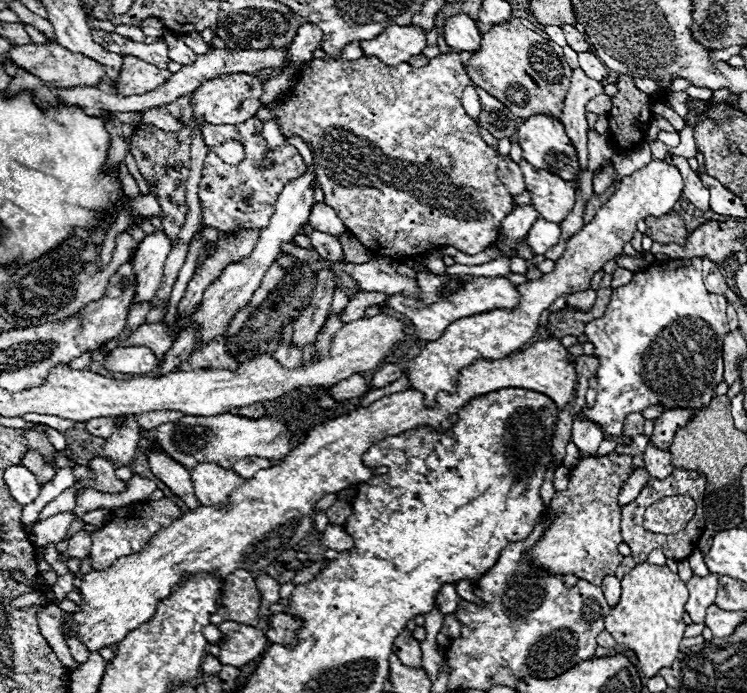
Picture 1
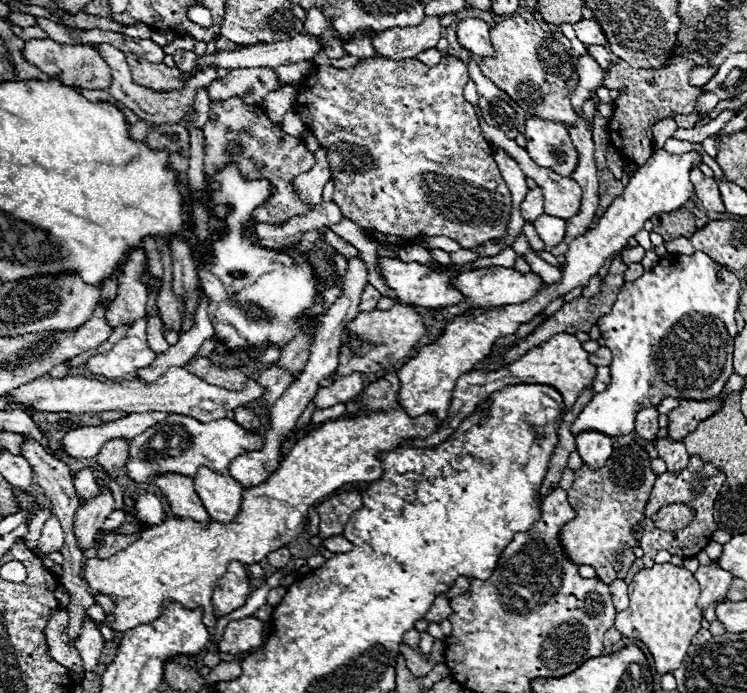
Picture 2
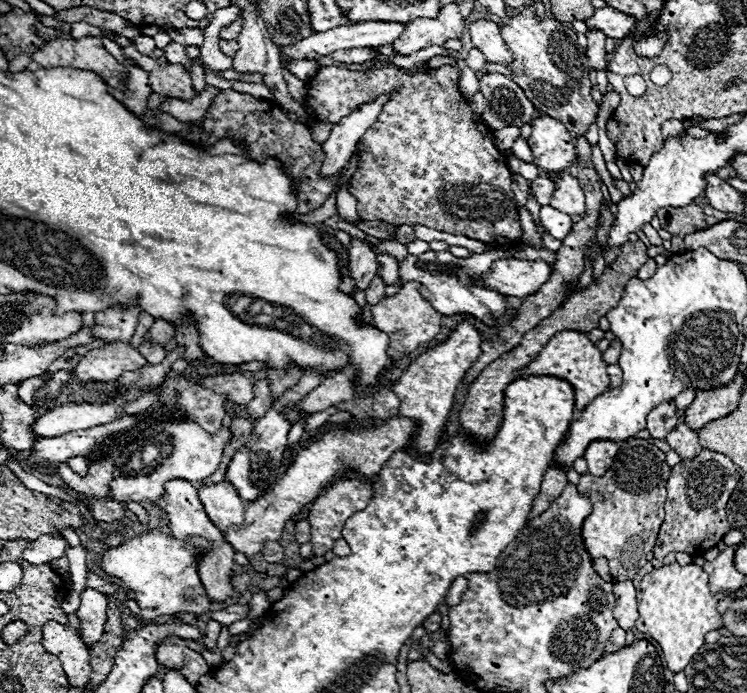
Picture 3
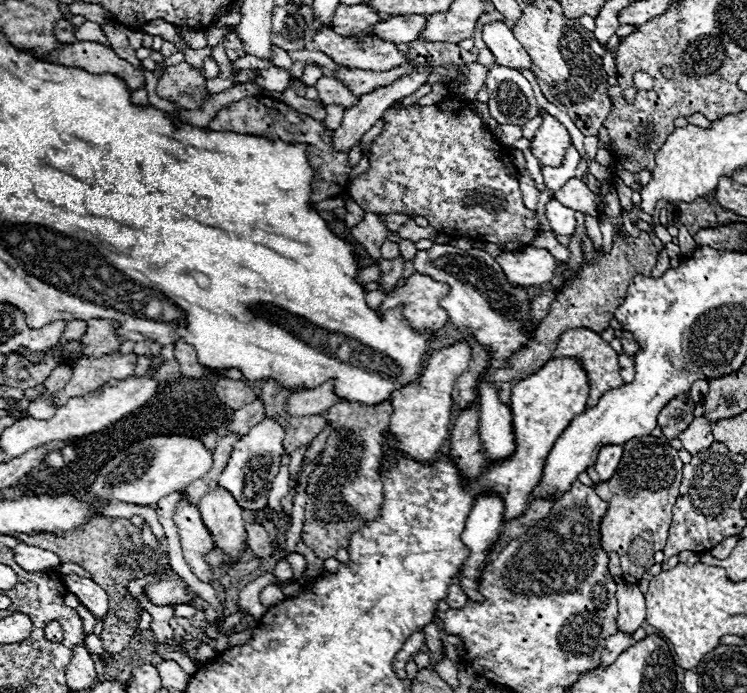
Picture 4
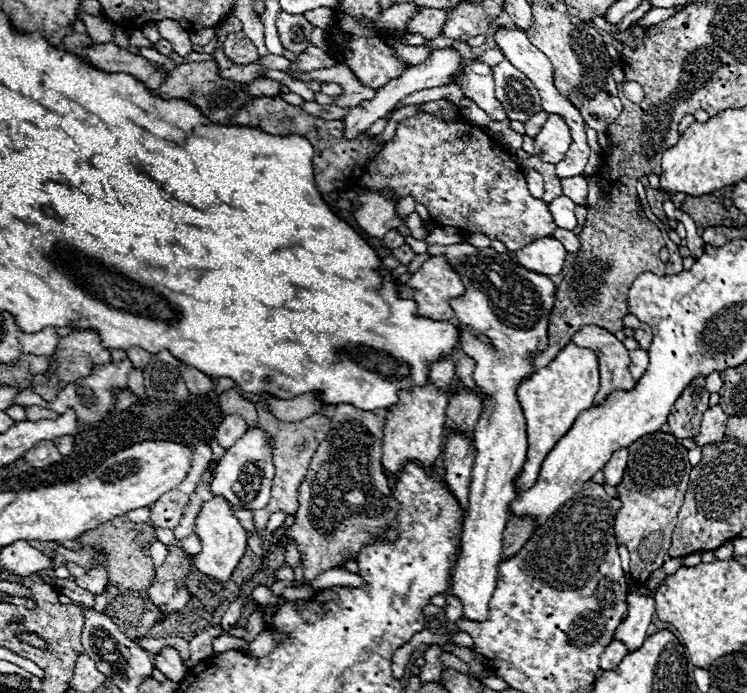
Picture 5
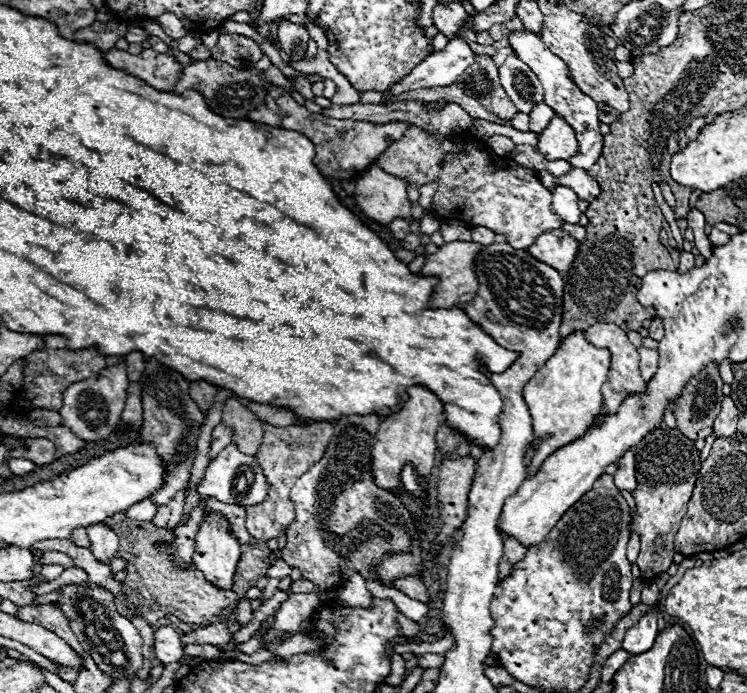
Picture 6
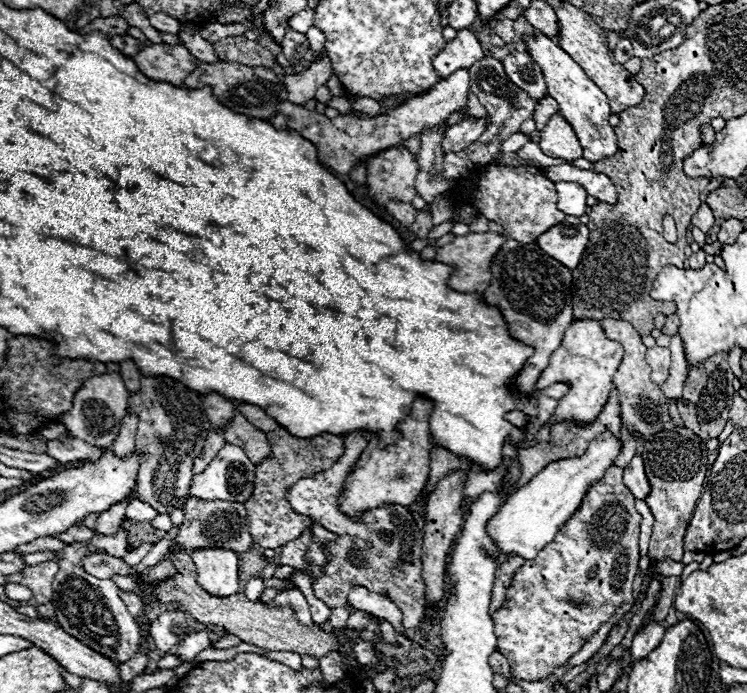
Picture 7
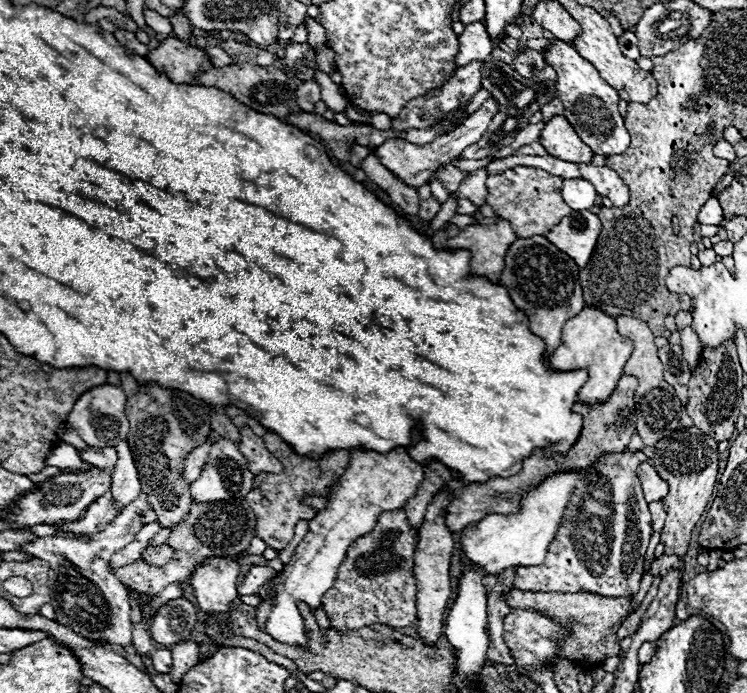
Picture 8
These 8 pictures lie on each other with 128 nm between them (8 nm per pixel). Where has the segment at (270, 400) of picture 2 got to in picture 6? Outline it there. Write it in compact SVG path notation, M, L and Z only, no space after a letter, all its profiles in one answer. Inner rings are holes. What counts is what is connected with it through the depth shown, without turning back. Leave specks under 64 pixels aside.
M220 422L214 430L212 430L212 448L210 448L210 458L216 458L218 452L222 448L226 448L228 444L232 444L232 436L234 430L230 426L226 426L224 422Z

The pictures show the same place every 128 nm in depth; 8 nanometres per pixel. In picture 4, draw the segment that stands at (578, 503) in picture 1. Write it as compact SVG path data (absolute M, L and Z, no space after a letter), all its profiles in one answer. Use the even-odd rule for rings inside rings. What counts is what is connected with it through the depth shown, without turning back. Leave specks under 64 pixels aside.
M642 436L642 440L628 440L624 444L622 460L610 480L592 484L594 492L608 502L606 516L602 516L600 522L600 546L620 556L624 582L638 584L642 574L656 564L654 552L666 546L672 506L682 480L682 466L678 450L670 448L666 438Z

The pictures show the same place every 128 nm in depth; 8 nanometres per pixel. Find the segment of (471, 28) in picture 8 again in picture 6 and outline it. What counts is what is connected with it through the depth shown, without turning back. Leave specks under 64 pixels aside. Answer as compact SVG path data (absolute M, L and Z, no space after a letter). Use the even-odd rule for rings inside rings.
M452 38L444 50L434 52L426 56L414 72L410 72L406 78L400 82L392 84L386 92L384 98L394 98L402 92L408 90L418 90L418 88L436 88L436 86L450 86L458 80L458 76L474 64L476 54L470 50L470 46L462 38Z

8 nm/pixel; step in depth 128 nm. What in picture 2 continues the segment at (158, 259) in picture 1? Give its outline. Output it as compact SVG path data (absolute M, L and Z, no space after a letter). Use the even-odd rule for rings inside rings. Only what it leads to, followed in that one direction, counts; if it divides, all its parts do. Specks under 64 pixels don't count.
M140 246L132 252L130 262L124 266L124 276L120 278L118 294L108 306L106 320L112 328L120 324L132 324L138 318L146 316L146 302L148 302L148 288L142 282L144 266L148 264L146 250Z

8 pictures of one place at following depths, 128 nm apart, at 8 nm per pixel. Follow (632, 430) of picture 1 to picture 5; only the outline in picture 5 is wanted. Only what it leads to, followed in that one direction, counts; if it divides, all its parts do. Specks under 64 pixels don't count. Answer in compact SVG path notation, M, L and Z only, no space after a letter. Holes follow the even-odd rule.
M704 376L692 380L670 410L670 434L676 438L694 438L698 434L702 416L708 410L708 398L710 394L704 390Z

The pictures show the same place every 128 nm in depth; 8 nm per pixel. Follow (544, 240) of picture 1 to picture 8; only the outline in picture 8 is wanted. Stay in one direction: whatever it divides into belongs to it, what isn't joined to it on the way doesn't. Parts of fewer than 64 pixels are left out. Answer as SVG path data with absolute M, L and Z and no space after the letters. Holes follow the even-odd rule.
M570 178L570 180L562 182L562 198L572 210L586 210L586 208L594 206L598 192L594 190L594 186L588 180Z

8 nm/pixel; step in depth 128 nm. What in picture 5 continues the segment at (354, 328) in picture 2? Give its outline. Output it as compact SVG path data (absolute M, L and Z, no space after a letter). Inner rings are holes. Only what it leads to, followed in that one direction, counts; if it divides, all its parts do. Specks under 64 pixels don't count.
M430 258L418 272L400 288L400 298L412 298L416 302L416 314L430 320L450 320L454 310L448 300L458 298L464 292L464 284L458 274L452 272L444 258Z

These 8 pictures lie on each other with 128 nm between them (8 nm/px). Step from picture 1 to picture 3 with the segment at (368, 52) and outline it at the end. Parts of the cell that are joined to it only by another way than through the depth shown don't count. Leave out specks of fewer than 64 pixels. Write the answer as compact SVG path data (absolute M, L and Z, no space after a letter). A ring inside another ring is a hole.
M458 4L444 6L440 16L426 18L426 20L414 20L406 24L402 36L394 40L392 48L400 56L408 56L412 52L418 52L428 46L444 46L450 38L460 38L462 30L466 28L464 18L458 14Z

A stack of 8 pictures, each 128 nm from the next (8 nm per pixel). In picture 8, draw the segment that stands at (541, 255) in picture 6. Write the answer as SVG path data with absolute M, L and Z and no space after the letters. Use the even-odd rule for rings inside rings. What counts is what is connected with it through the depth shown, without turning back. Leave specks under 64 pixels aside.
M590 210L572 212L558 226L554 226L552 232L546 234L546 238L558 250L568 254L580 268L584 268L588 264L588 258L592 256L600 228L602 224L598 216Z

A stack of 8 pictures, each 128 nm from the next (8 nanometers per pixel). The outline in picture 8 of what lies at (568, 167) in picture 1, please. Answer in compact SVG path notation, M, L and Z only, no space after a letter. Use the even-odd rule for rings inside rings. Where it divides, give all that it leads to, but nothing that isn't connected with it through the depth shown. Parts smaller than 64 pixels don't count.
M554 116L552 120L546 122L542 128L540 140L538 140L550 156L556 156L566 162L574 164L588 164L590 158L594 156L586 144L578 138L574 128L564 116Z

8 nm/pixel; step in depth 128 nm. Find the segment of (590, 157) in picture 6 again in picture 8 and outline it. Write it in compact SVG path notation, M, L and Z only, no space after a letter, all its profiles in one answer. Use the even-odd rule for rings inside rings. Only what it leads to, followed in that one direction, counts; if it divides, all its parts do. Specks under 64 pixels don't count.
M556 38L550 40L550 46L542 52L546 64L550 64L558 74L558 98L564 104L564 116L570 120L572 128L578 132L580 140L590 146L590 150L598 156L614 156L622 154L630 146L628 130L624 128L624 118L618 114L618 94L614 88L610 88L596 72L596 68L582 60L578 52Z

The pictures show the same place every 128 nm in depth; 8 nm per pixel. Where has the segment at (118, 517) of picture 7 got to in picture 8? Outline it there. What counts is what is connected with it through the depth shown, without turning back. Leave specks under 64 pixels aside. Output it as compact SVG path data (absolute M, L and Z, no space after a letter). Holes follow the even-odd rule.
M122 440L114 448L118 452L118 460L112 470L112 500L116 510L122 512L140 494L140 480L128 442Z

